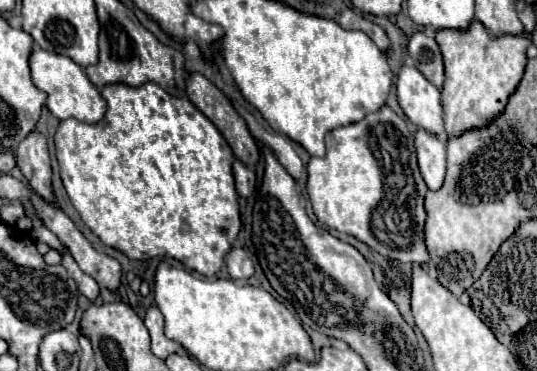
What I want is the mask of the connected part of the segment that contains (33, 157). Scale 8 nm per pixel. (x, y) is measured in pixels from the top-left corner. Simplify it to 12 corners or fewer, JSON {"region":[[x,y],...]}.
{"region":[[32,131],[16,161],[34,193],[56,203],[46,137]]}

